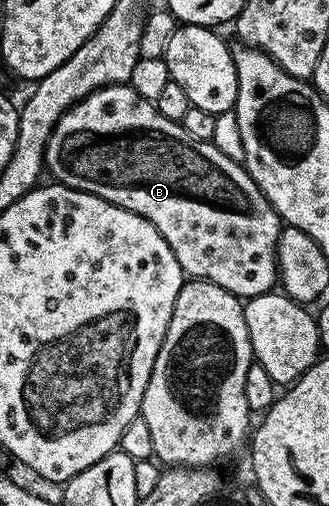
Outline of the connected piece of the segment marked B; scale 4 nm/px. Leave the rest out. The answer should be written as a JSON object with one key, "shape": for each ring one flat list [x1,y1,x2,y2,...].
{"shape":[[130,83,111,84,108,88,99,88,93,94,89,94,79,104,73,105,57,122,57,126,49,138,45,161,46,171,48,173,52,172,55,175,52,177,67,188,76,188,82,192,100,196,125,210,129,210,133,214,143,216,158,230,161,238,165,238,165,242,169,242,169,250,173,250,181,270,188,277,213,282,240,298,260,296,272,291,276,287,279,278,279,263,277,262,275,251,279,241,281,221,277,210,273,210,269,198,265,198,265,194,257,186,257,182,253,182,253,178,240,161,221,154,221,150,217,150,217,146,213,142,197,142,197,138,189,138,189,134,185,131,180,121,165,118,165,114,158,112,150,99,142,100,139,97,138,90,131,87]]}

